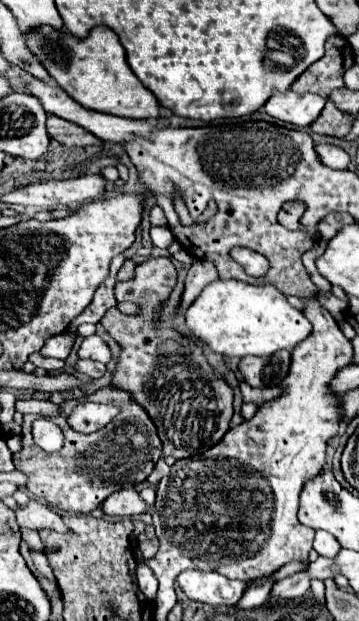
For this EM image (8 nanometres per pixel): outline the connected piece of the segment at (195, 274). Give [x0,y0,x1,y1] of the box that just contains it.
[178,260,218,314]

